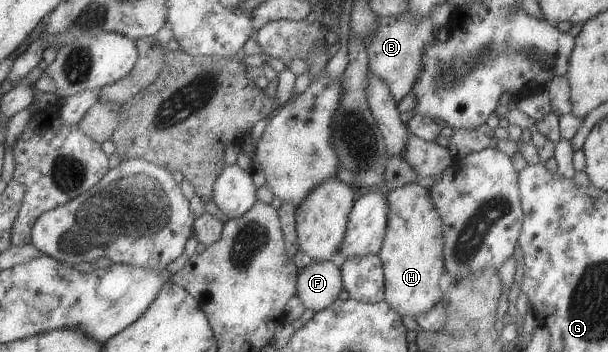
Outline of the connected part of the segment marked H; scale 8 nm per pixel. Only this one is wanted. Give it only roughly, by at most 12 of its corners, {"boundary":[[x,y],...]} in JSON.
{"boundary":[[416,181],[385,195],[378,250],[397,314],[441,301],[441,217]]}

